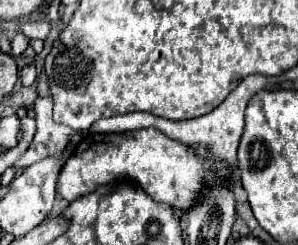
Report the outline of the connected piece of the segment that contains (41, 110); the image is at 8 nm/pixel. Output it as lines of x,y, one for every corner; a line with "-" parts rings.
50,96
38,98
34,104
34,112
36,112
38,130
28,150
16,162
16,166
30,166
44,158
60,158
60,154
64,152
64,146
68,144
68,138
76,134
72,128
64,124
56,124
52,120
52,98

